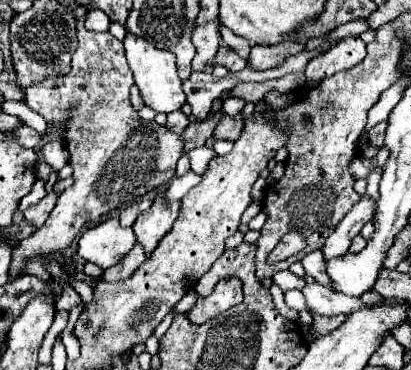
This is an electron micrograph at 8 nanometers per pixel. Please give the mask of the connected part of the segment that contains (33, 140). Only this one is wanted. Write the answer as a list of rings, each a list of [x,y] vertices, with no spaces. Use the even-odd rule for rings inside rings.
[[[24,127],[24,129],[18,129],[16,137],[18,137],[18,141],[20,141],[24,147],[30,147],[30,149],[34,149],[34,147],[38,145],[38,141],[42,139],[42,135],[40,135],[38,131],[34,131],[32,127]]]

